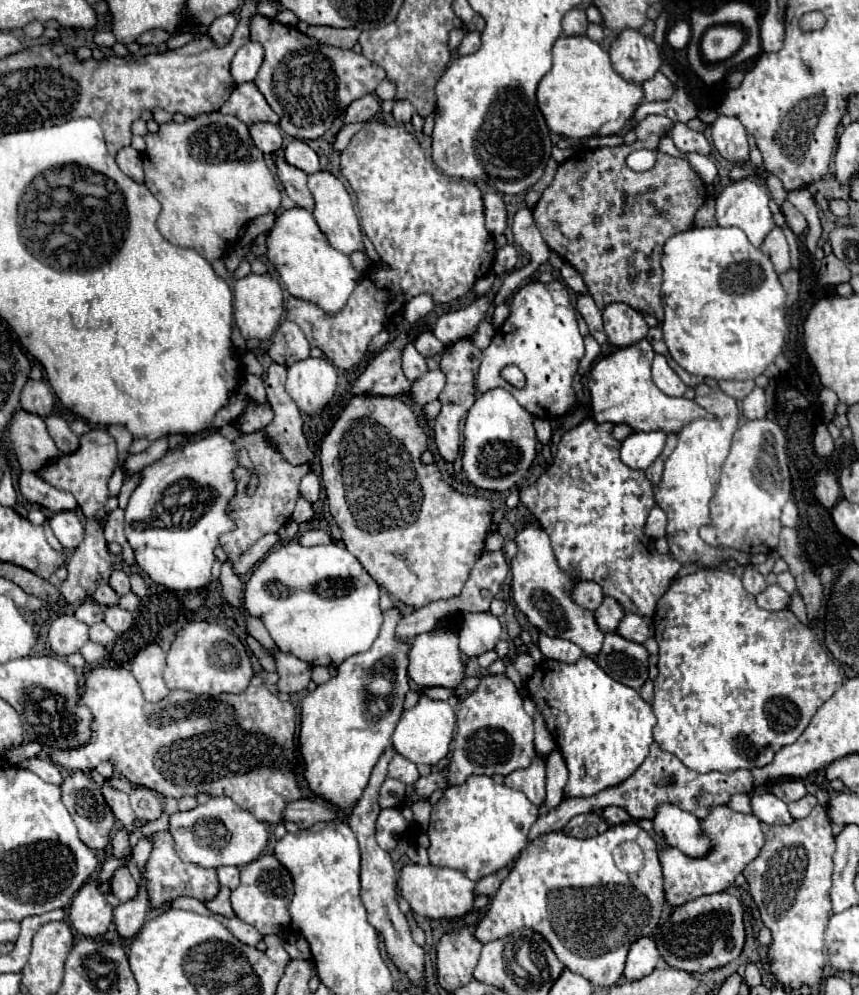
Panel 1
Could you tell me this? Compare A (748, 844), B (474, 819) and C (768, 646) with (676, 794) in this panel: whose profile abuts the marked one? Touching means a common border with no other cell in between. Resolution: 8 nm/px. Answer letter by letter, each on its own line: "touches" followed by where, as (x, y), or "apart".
A: touches (712, 808)
B: touches (529, 830)
C: touches (691, 768)

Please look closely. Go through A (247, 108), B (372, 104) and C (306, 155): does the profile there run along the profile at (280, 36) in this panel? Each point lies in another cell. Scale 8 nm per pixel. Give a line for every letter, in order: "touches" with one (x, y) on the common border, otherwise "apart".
A: touches (267, 102)
B: touches (355, 100)
C: touches (298, 139)

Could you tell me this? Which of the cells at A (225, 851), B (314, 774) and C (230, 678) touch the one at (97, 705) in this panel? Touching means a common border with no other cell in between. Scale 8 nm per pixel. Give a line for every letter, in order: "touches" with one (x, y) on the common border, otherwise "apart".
A: touches (242, 808)
B: touches (330, 802)
C: touches (213, 695)

